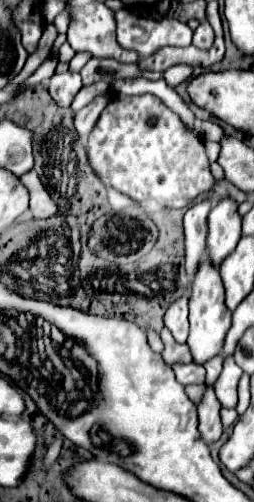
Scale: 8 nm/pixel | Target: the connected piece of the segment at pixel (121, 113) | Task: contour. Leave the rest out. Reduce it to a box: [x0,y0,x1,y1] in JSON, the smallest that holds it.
[87,94,215,208]

